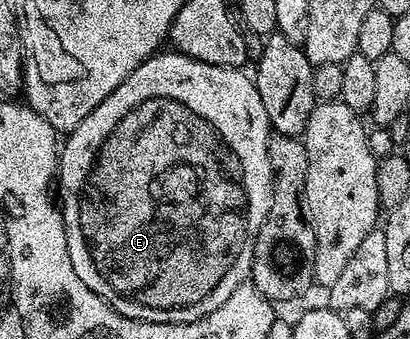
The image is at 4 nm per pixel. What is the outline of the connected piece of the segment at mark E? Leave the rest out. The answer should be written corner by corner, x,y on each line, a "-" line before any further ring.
176,51
165,52
148,57
138,69
131,71
129,78
119,83
119,87
64,138
59,149
59,205
65,218
67,251
71,255
73,273
79,275
95,295
119,311
119,315
131,319
151,323
195,323
211,315
219,303
227,303
231,291
242,288
250,280
257,236
273,202
273,168
269,158
271,126
267,111
263,111
263,99
259,99
257,82
250,74
248,77
237,67
196,61

